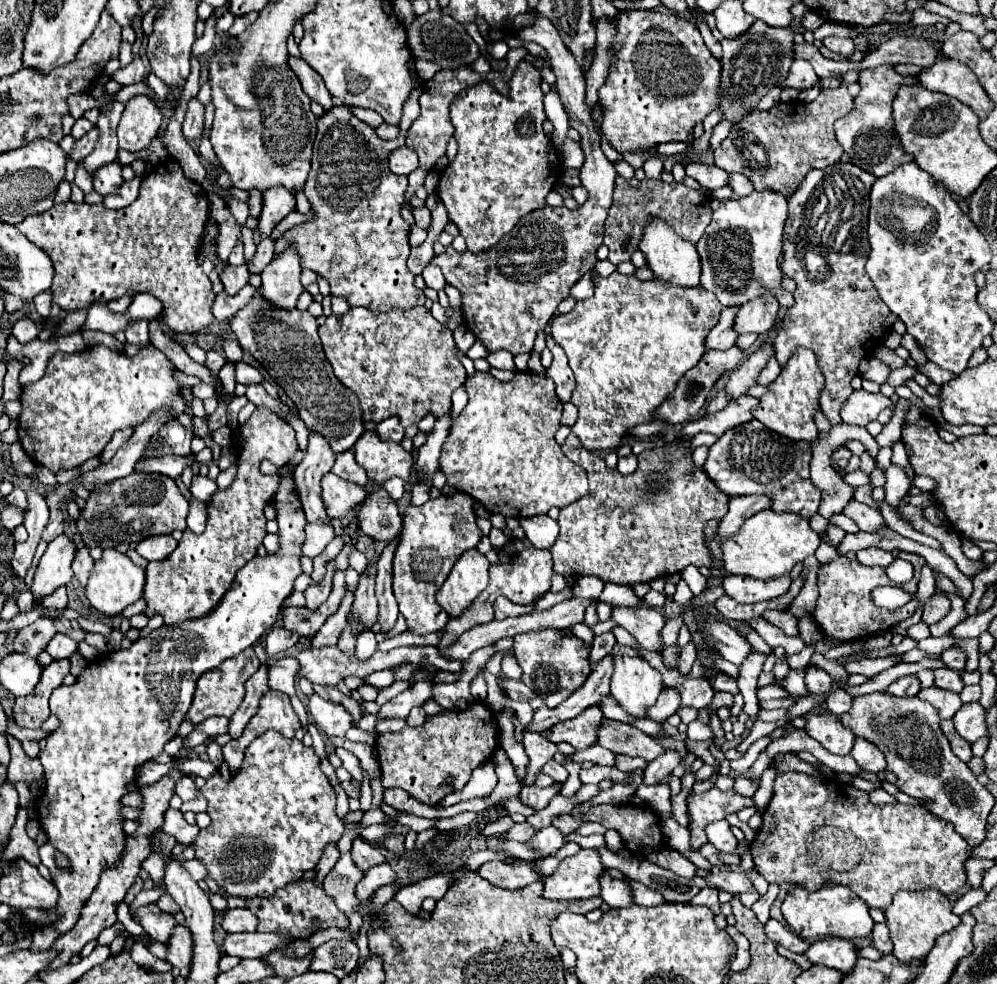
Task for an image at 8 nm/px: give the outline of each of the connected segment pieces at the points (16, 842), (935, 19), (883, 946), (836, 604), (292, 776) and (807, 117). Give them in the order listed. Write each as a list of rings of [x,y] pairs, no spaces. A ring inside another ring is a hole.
[[[25,808],[19,810],[17,814],[17,822],[15,826],[11,828],[11,840],[3,852],[3,862],[13,862],[17,858],[23,858],[27,860],[31,866],[39,866],[41,860],[39,860],[39,852],[37,852],[37,842],[33,838],[27,836],[25,832],[25,824],[29,820],[29,812]]]
[[[924,8],[916,9],[913,11],[911,23],[914,25],[929,26],[930,24],[936,24],[939,22],[943,24],[949,24],[951,20],[949,20],[947,17],[931,13]]]
[[[875,924],[873,932],[871,932],[871,946],[877,948],[879,952],[883,952],[883,954],[893,952],[893,946],[891,946],[891,940],[889,940],[889,930],[887,930],[885,924]]]
[[[900,551],[897,554],[898,558],[911,562],[913,564],[913,578],[909,582],[903,584],[903,590],[907,590],[913,598],[897,608],[897,610],[885,610],[885,608],[877,608],[871,600],[871,592],[877,588],[877,586],[895,586],[887,574],[885,574],[885,568],[881,566],[863,566],[859,560],[849,560],[845,556],[839,556],[835,558],[833,562],[829,564],[823,564],[817,572],[817,590],[819,590],[819,596],[817,596],[817,602],[815,602],[815,610],[813,610],[813,618],[817,620],[819,628],[823,630],[823,636],[825,638],[835,638],[839,642],[849,642],[849,640],[859,640],[863,636],[867,636],[869,632],[881,632],[881,630],[889,630],[893,626],[897,626],[899,622],[907,620],[907,616],[913,616],[919,608],[919,600],[917,600],[917,582],[919,582],[919,574],[921,574],[921,568],[925,564],[925,560],[917,554],[912,554],[905,551]]]
[[[267,730],[247,746],[237,774],[223,780],[217,770],[205,782],[201,792],[209,802],[207,814],[211,816],[211,824],[199,830],[193,842],[195,858],[205,864],[209,876],[223,892],[227,892],[227,896],[241,896],[249,900],[271,896],[275,890],[301,880],[307,870],[317,866],[327,842],[341,838],[345,826],[335,814],[337,796],[327,776],[321,772],[319,762],[319,756],[311,748],[305,748],[297,738],[285,738],[275,730]],[[297,792],[305,792],[305,800],[299,798]]]
[[[845,84],[833,90],[821,90],[817,100],[805,104],[777,102],[767,112],[753,112],[743,116],[729,132],[729,136],[715,148],[715,164],[727,172],[745,174],[755,190],[771,190],[783,196],[791,196],[809,170],[823,170],[839,162],[843,148],[839,146],[833,130],[833,122],[851,112],[853,96]]]

